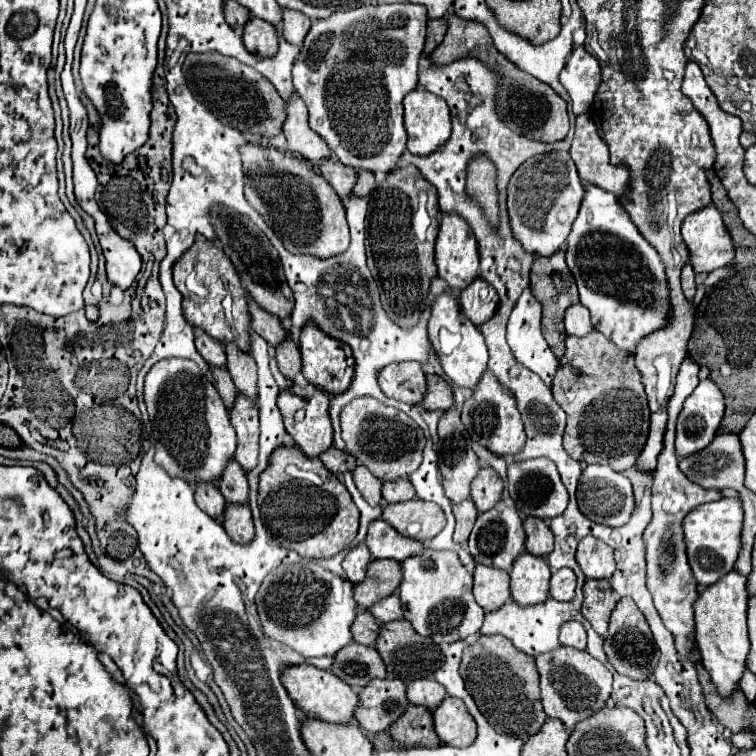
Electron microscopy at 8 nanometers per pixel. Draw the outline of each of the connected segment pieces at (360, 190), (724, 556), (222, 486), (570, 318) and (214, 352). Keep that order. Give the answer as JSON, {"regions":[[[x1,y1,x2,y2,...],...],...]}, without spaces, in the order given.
{"regions":[[[357,169,357,183,353,187,353,195,363,197,363,195,369,195,373,189,375,189,375,177,373,177,373,173]],[[721,499,715,503,705,503,685,515,683,539,687,545,687,559,697,579,697,585,707,587,717,579,721,579,721,575,733,571,735,559,741,549,741,527,743,527,743,507,739,499]],[[235,459,225,465,219,479,219,491,227,503,247,503,247,477,243,467]],[[573,305,567,313,565,313,565,329,569,335,575,337,585,337,593,331,591,319,589,319,589,311,583,305]],[[197,331,195,347,209,365,225,365,225,351,219,341,209,337,205,331]]]}

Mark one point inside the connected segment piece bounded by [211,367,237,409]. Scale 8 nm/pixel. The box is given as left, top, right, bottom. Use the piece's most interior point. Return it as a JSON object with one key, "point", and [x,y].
{"point":[221,378]}

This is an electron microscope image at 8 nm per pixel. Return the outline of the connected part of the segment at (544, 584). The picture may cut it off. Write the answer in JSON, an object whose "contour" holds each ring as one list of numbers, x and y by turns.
{"contour":[[521,553,519,559,515,559,513,569,509,571,511,575,511,597,519,603,519,605,533,605,533,603,541,603,549,597,549,579,551,579,551,571,549,565,545,563,545,557,537,557,531,553]]}

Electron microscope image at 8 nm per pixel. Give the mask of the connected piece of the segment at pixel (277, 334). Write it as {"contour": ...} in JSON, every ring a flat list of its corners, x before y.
{"contour":[[245,295,247,297,247,303,249,303,249,315,251,315,251,329,255,331,255,333,259,333,269,345,279,345,283,339,287,339,287,331,283,329,283,325,281,325,281,321,275,317,275,315,271,315,271,313,267,313,263,307,253,307,253,301,249,299,249,295]]}

